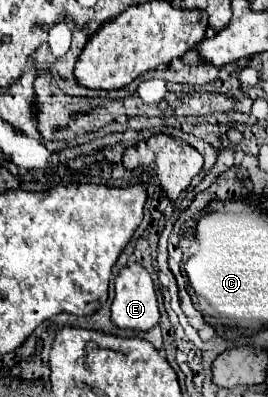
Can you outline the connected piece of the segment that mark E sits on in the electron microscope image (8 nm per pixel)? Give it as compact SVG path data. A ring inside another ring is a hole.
M136 262L120 270L112 302L112 322L124 330L150 330L160 320L156 290L150 274Z

